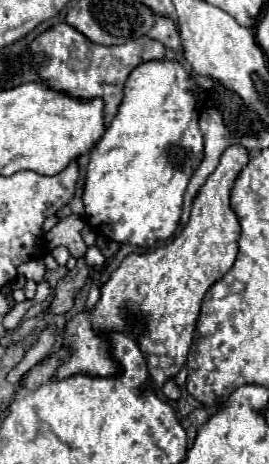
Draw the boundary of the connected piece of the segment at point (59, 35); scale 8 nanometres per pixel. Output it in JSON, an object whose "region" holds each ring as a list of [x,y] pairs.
{"region":[[[58,23],[48,31],[40,33],[30,43],[30,53],[32,53],[32,67],[50,89],[68,93],[74,99],[100,97],[104,101],[104,117],[114,117],[118,113],[124,83],[130,71],[144,61],[162,59],[164,45],[150,37],[138,37],[124,45],[104,47],[88,41],[80,31],[76,31],[68,23]]]}

